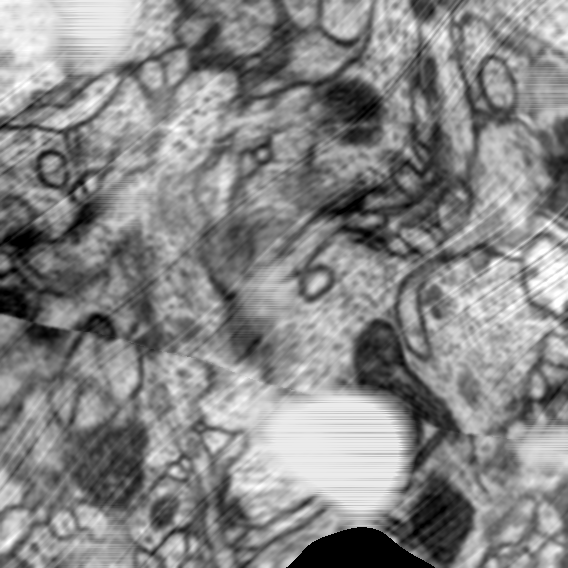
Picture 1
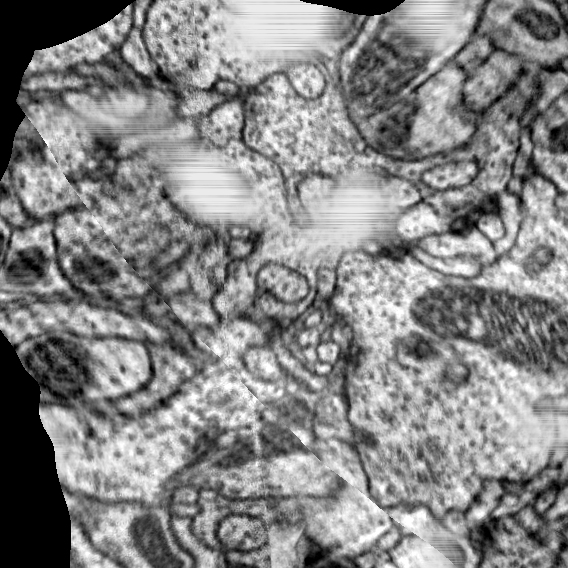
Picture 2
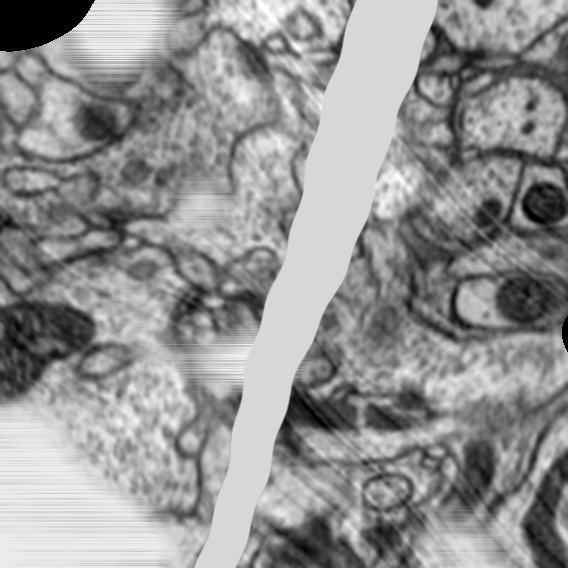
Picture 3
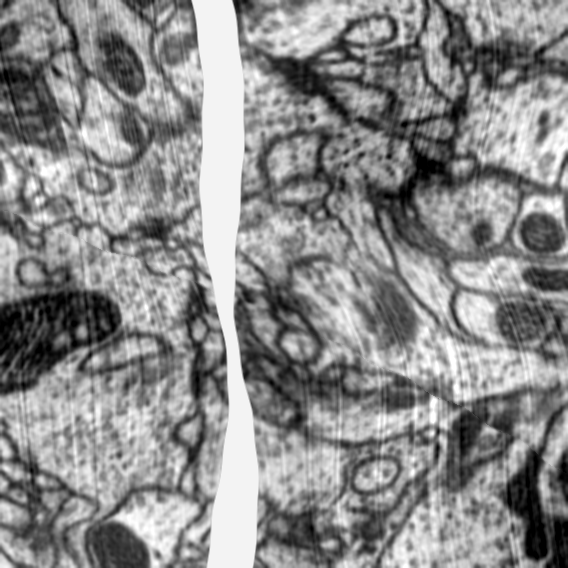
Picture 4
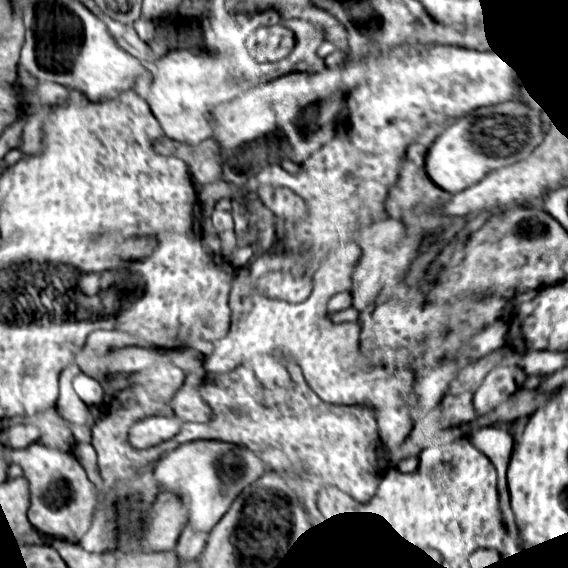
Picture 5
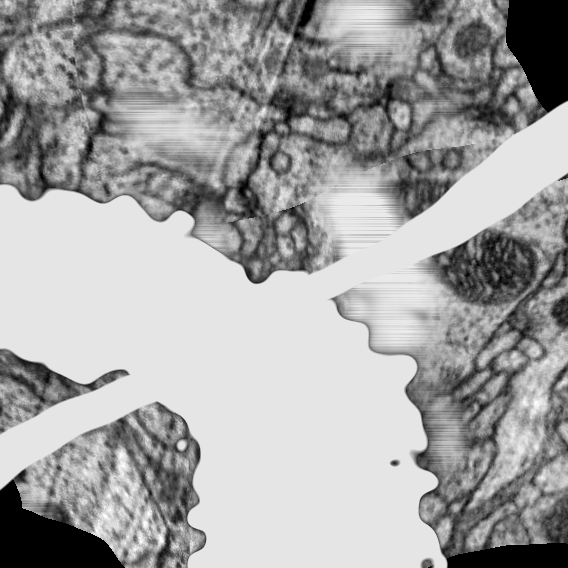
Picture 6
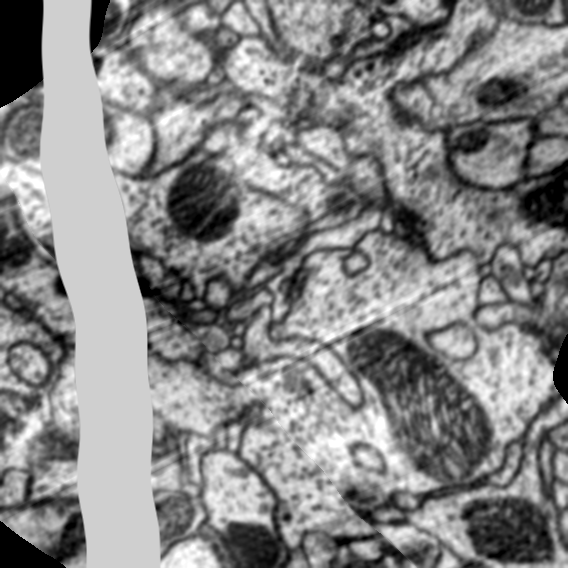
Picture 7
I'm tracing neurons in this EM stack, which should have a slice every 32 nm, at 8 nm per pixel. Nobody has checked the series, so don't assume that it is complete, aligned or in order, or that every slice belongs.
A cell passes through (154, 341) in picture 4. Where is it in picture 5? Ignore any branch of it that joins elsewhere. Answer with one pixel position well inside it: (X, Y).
(135, 248)

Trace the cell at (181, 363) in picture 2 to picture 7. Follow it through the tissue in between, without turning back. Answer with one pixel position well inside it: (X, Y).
(180, 129)

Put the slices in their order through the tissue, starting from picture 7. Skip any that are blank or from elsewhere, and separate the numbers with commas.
7, 1, 4, 6, 3, 5, 2

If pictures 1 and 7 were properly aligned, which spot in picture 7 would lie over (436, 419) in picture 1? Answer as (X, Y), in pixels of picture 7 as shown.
(418, 440)

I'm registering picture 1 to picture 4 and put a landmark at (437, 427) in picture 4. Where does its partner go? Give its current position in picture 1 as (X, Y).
(449, 26)

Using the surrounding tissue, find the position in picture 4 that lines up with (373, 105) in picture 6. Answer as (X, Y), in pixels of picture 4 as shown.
(85, 227)

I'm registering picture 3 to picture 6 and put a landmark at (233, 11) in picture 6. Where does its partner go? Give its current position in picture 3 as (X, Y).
(188, 104)

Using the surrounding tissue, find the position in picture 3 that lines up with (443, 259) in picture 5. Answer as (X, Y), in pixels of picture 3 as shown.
(426, 231)

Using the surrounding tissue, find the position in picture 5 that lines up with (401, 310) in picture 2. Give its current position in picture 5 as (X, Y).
(157, 281)

